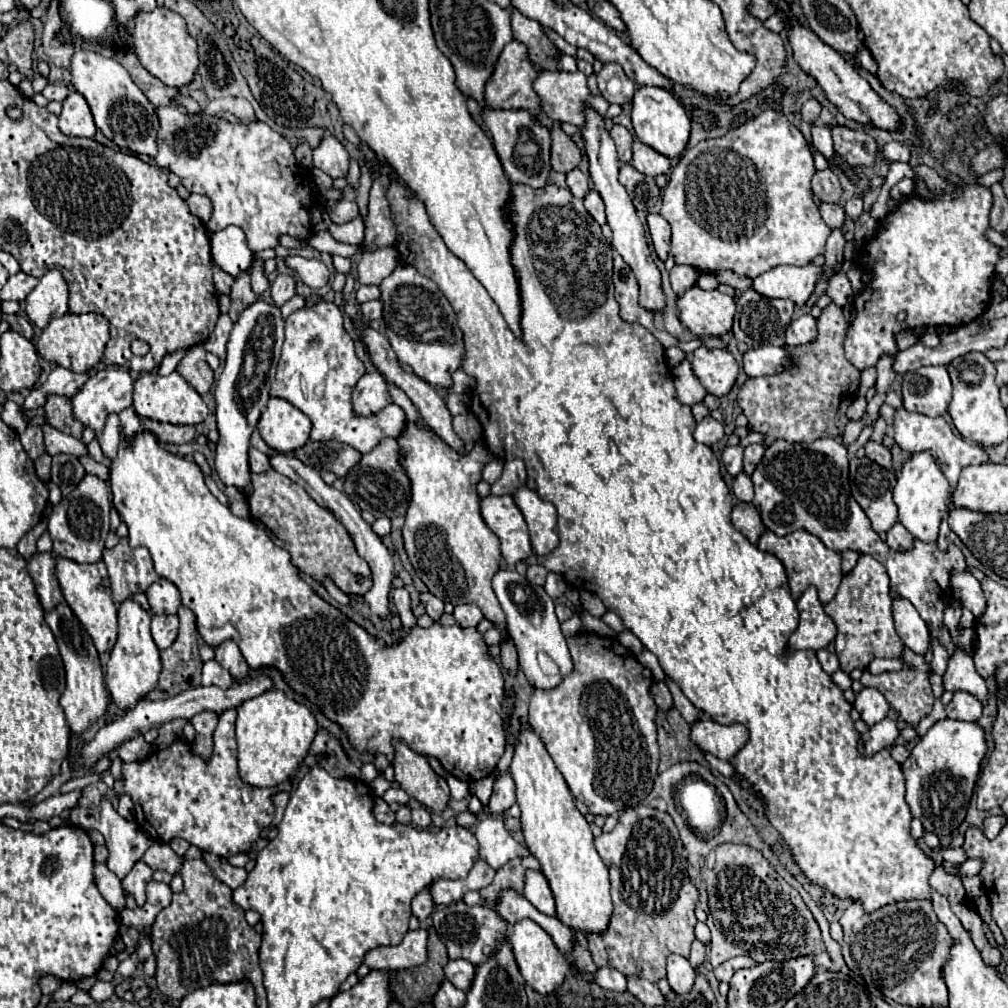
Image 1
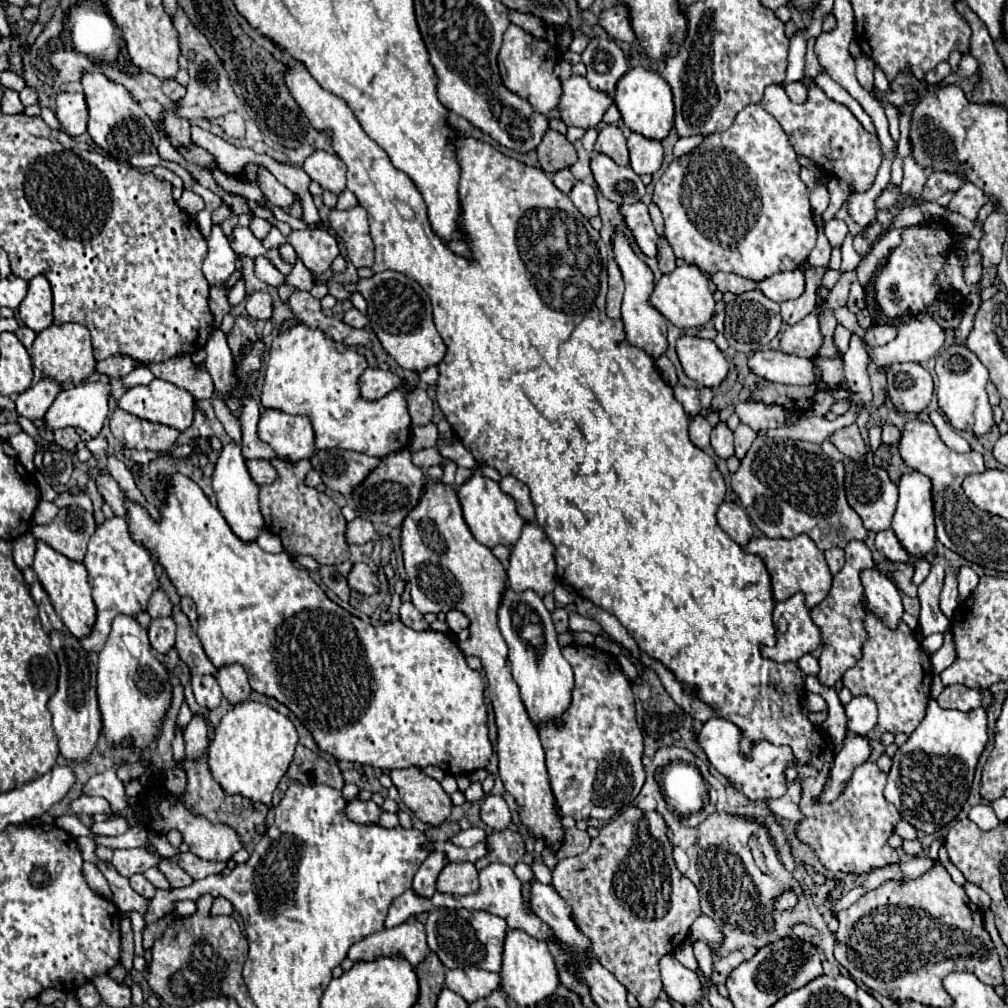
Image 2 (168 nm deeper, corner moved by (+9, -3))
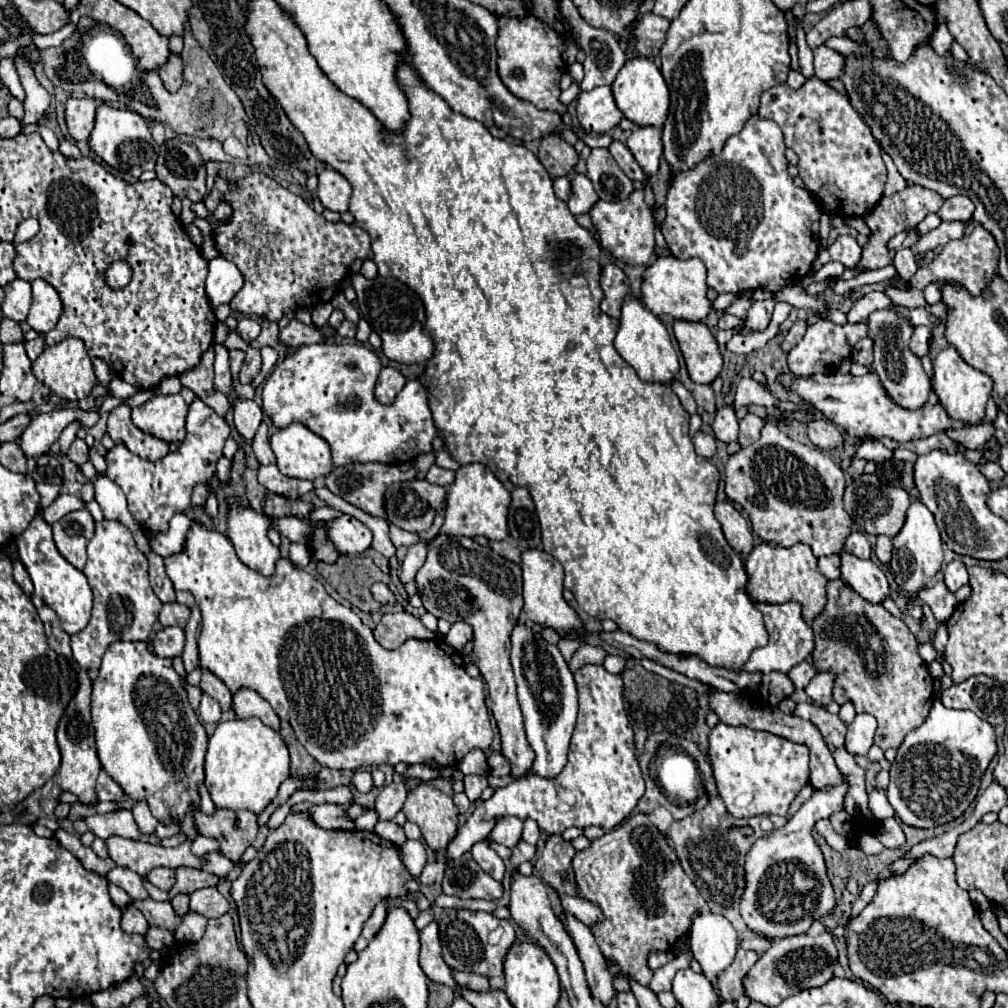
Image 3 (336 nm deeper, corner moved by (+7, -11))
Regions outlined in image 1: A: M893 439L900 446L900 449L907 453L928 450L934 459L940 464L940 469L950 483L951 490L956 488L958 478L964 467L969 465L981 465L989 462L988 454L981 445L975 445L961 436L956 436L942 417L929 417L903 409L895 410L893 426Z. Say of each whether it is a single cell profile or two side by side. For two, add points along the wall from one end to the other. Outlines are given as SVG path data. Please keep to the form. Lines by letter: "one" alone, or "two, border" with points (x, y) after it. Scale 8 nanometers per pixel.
A: one

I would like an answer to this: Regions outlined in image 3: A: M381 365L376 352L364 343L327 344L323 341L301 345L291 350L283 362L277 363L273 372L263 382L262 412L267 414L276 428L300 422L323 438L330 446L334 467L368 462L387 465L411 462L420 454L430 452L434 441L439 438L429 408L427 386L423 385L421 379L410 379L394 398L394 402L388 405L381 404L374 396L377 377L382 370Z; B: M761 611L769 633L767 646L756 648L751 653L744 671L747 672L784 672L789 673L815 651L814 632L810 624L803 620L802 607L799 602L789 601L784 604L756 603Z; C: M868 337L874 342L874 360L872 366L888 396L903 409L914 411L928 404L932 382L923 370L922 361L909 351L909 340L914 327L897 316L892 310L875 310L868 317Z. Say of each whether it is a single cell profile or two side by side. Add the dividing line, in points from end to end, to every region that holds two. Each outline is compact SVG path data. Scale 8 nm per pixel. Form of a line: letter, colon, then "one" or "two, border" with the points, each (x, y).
A: one
B: one
C: one

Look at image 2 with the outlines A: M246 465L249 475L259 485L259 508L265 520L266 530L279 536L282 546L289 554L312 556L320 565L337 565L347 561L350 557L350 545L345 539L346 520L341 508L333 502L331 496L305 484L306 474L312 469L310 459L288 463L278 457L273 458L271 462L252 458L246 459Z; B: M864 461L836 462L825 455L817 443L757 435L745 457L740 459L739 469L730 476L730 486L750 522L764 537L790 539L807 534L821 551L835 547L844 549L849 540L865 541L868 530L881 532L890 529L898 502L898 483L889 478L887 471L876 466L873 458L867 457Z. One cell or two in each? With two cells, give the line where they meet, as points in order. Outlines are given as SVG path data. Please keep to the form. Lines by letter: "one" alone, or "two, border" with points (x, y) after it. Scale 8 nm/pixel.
A: two, border (271, 462), (277, 472), (276, 478), (270, 483), (259, 485)
B: two, border (845, 462), (843, 478), (845, 499), (867, 530)

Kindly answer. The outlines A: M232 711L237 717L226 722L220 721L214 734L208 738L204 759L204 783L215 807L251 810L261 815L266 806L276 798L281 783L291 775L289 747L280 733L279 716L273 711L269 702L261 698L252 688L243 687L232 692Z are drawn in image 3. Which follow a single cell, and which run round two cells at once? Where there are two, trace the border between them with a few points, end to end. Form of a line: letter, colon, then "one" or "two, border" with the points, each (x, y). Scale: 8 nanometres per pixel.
A: two, border (237, 717), (256, 716), (267, 725), (279, 731)

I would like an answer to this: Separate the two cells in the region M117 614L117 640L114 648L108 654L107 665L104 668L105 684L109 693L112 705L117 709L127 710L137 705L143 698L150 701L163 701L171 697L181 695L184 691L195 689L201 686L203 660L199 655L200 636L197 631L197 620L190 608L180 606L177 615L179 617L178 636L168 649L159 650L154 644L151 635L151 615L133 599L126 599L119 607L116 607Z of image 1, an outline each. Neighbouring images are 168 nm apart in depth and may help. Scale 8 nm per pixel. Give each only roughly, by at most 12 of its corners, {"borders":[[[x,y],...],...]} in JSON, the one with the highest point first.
{"borders":[[[133,599],[117,614],[104,668],[112,705],[154,689],[161,659],[151,615]],[[180,606],[178,636],[159,650],[160,676],[146,700],[201,686],[197,620]]]}

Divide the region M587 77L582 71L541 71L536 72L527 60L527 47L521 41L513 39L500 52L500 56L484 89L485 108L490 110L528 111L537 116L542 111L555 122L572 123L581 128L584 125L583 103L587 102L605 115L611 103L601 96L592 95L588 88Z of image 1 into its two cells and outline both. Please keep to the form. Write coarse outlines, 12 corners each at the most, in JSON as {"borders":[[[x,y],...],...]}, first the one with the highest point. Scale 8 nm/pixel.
{"borders":[[[513,39],[484,89],[485,108],[541,112],[537,72]],[[537,72],[541,111],[579,128],[587,102],[604,116],[611,103],[592,95],[586,75]]]}

